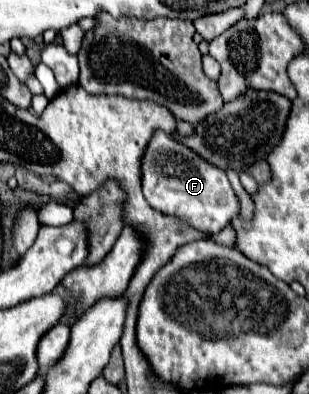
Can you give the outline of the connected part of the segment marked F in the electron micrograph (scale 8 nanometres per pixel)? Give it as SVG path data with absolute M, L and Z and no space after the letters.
M162 131L152 137L142 159L142 191L156 211L176 215L192 227L210 233L220 233L240 211L240 201L230 187L226 173L218 167L210 167L210 163L198 159L194 151L174 143L174 139Z

